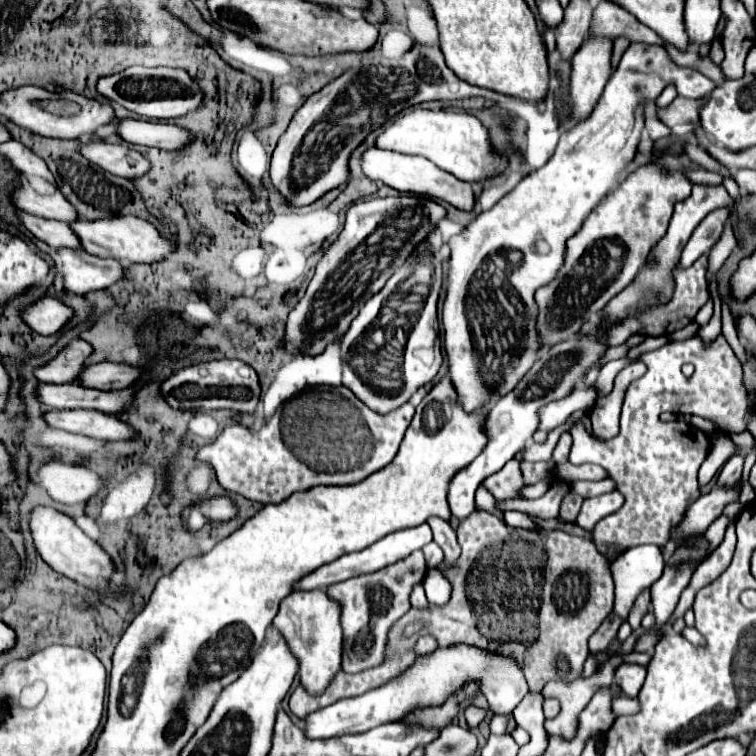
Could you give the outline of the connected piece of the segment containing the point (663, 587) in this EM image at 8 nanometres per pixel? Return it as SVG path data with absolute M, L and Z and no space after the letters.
M683 563L683 565L677 565L677 567L665 567L659 583L653 583L651 599L653 599L653 613L657 617L657 625L651 631L661 629L663 623L669 619L669 615L675 611L679 595L687 587L695 567L697 567L695 563Z

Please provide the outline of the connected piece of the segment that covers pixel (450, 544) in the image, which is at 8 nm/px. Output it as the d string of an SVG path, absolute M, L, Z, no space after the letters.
M437 517L429 519L427 523L429 523L431 529L433 529L433 541L435 541L435 543L443 549L443 553L445 553L445 559L443 559L445 565L447 565L447 567L453 567L455 561L457 561L459 555L461 555L461 547L459 547L459 543L457 543L455 531L451 529L451 525L449 525L447 521L437 519Z

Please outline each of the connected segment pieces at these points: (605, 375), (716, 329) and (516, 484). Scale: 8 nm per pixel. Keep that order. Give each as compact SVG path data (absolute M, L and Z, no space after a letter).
M635 357L633 361L631 359L615 359L615 361L609 361L609 363L605 363L603 367L601 367L601 371L599 371L599 377L597 377L597 385L601 385L601 393L599 395L607 395L609 391L611 391L611 387L613 387L613 379L615 379L615 375L623 369L623 367L627 367L629 363L635 363L635 361L639 361L639 357Z
M716 274L712 277L711 283L709 285L709 290L714 302L714 313L711 317L711 321L707 325L703 325L699 331L697 331L697 337L703 341L703 345L711 345L719 335L721 335L721 301L718 298L717 293L717 280Z
M511 459L501 471L489 475L483 481L483 485L499 501L501 499L519 499L521 489L523 489L523 475L521 475L519 463L515 459Z

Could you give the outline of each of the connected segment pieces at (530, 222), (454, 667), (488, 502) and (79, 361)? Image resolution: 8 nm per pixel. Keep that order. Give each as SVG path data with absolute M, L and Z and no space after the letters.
M631 43L619 61L619 67L607 81L605 91L591 115L577 123L577 127L561 133L561 141L547 165L523 177L513 191L503 195L489 211L471 221L461 235L451 237L451 269L447 275L447 297L443 303L441 321L445 327L449 377L461 395L461 405L465 405L465 411L485 407L493 397L507 395L537 361L543 347L541 341L537 341L537 331L533 331L537 321L533 295L537 287L553 281L553 275L557 275L561 269L565 241L575 235L577 229L581 229L585 217L593 211L599 199L609 193L609 189L617 183L617 177L631 169L645 127L645 103L657 101L667 85L675 85L677 95L689 99L701 99L715 89L715 83L703 73L675 65L663 45Z
M455 643L449 647L441 647L431 655L419 657L413 663L413 667L403 671L399 677L389 679L385 685L373 691L367 691L359 697L341 699L329 707L323 707L311 713L307 717L307 737L309 739L329 739L337 735L353 735L353 733L369 731L377 725L401 721L415 711L443 705L451 695L455 695L469 683L475 683L479 687L479 691L485 695L489 709L493 713L509 713L529 693L523 671L515 665L519 663L513 657L507 657L495 651L487 651L481 647L473 647L467 643Z
M483 487L477 491L477 507L489 511L491 515L495 515L495 517L499 517L499 519L503 521L503 511L495 505L495 499L493 499L493 497L489 495L489 491L485 491Z
M75 339L51 363L37 369L35 375L43 383L77 383L91 353L93 347L87 341Z

